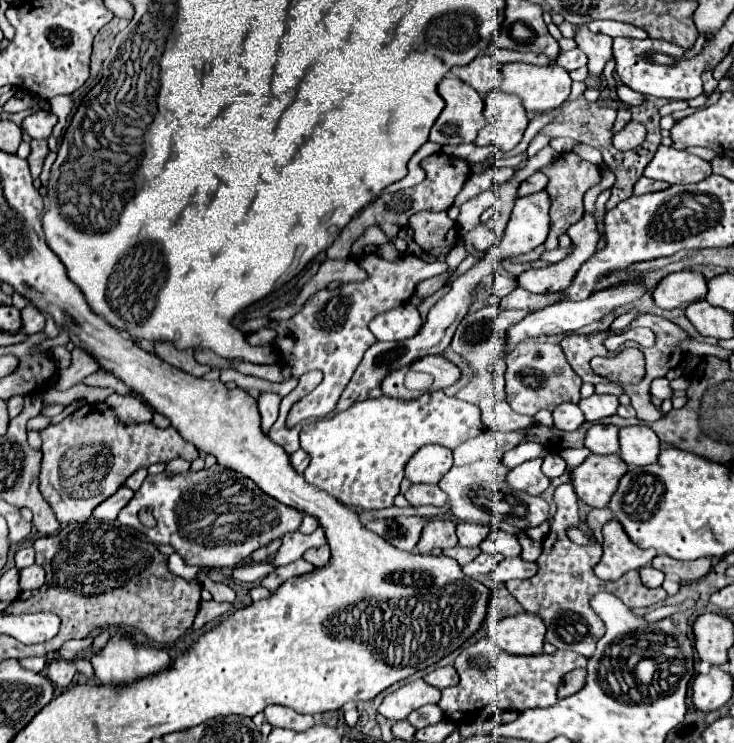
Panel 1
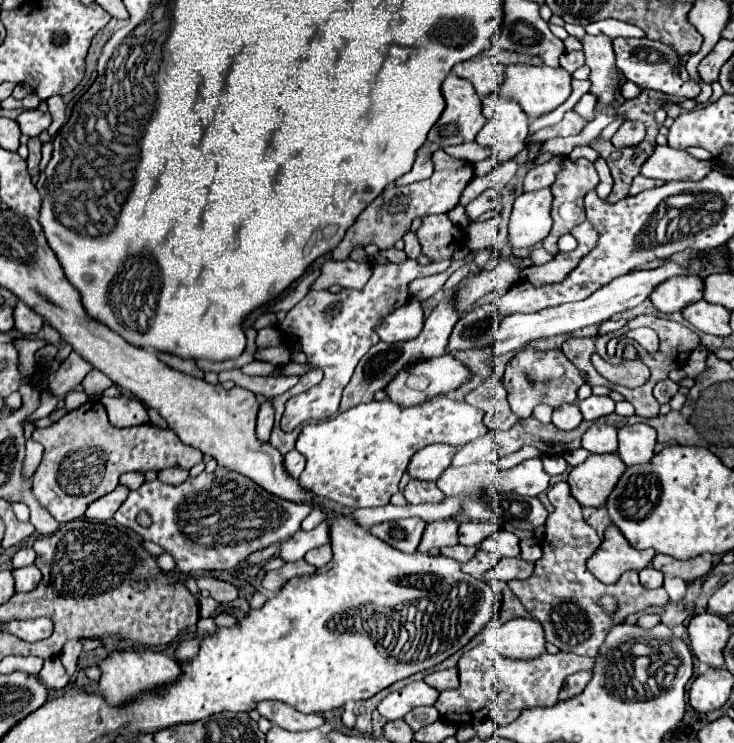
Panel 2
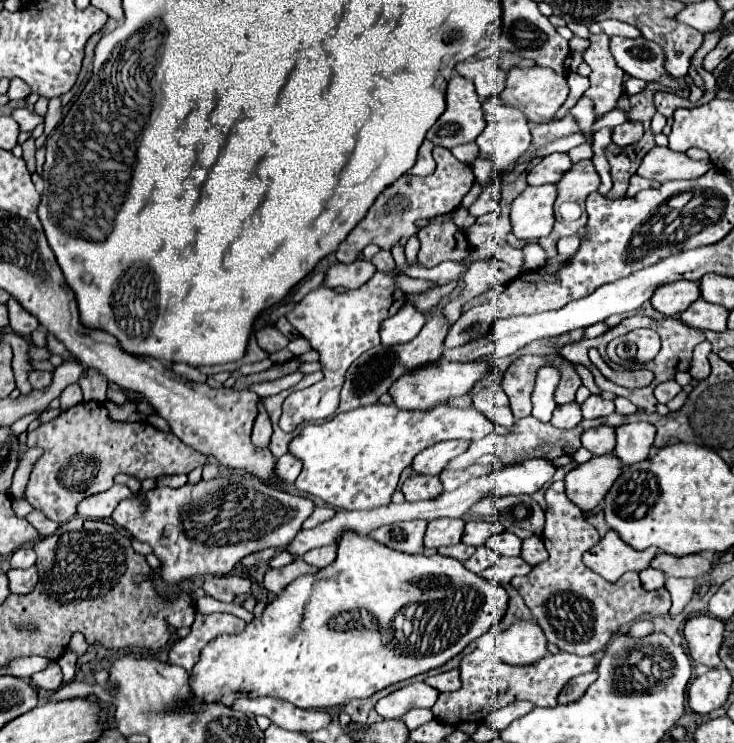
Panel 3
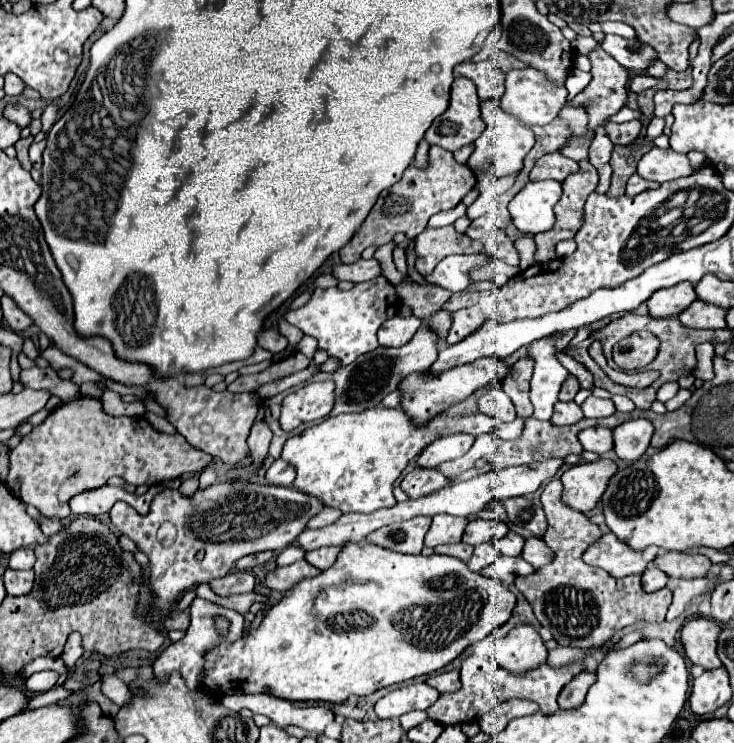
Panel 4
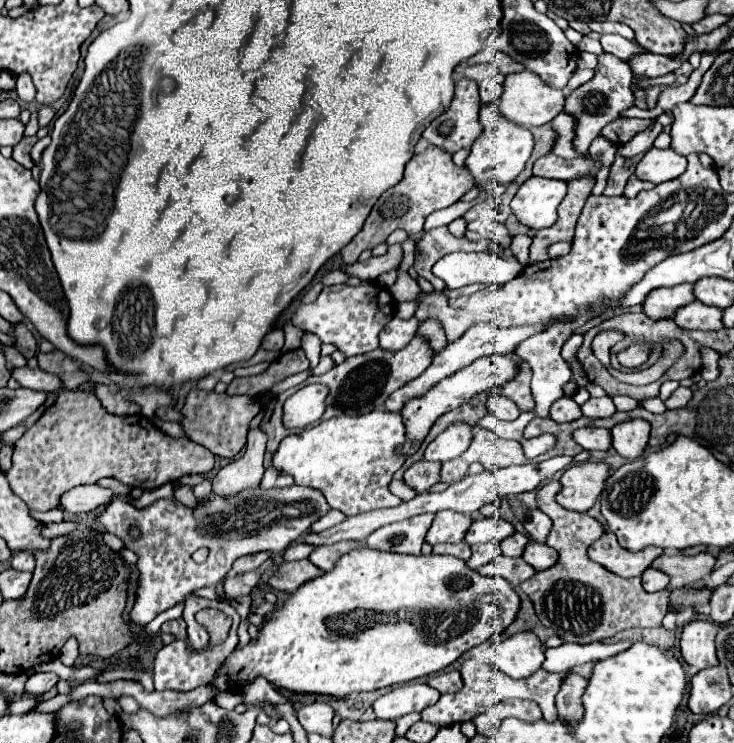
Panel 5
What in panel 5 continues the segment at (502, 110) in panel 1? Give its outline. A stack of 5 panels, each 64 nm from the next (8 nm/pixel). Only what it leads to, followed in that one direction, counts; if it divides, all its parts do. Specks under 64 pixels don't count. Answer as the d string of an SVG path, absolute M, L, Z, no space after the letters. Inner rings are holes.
M488 104L480 108L480 122L482 122L482 134L474 140L470 156L466 158L466 168L470 172L470 176L474 178L474 186L476 188L484 188L490 182L496 184L510 184L522 170L524 164L530 158L534 140L528 128L516 126L514 122L506 120L500 110L498 104Z

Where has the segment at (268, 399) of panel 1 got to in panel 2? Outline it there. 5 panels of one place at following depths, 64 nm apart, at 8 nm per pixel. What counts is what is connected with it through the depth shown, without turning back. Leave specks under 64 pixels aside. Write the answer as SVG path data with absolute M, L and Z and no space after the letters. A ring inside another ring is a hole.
M266 400L266 402L260 406L258 422L256 422L256 436L258 436L260 442L268 442L272 424L274 424L274 410L272 410L272 406L270 406L270 400Z

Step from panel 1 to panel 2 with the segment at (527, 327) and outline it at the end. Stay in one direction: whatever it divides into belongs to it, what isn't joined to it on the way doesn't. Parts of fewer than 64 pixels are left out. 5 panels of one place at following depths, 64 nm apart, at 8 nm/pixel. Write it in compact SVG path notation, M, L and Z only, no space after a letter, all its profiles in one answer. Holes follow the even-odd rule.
M696 252L688 260L688 266L682 266L682 264L678 264L674 260L666 260L664 264L660 264L654 270L634 270L634 272L630 272L626 276L620 276L620 278L612 280L612 284L606 284L606 286L598 288L586 300L544 308L542 312L536 312L536 314L512 314L512 316L506 316L498 326L498 340L496 340L492 350L494 350L496 356L500 356L500 354L506 354L506 352L520 350L520 348L524 348L526 344L530 344L532 340L538 340L538 338L566 334L566 332L574 332L574 330L584 328L584 326L600 324L600 322L608 320L610 316L618 314L618 312L624 312L624 310L630 310L630 308L642 304L652 294L652 290L658 284L662 284L664 280L668 280L672 276L688 276L688 274L690 276L700 276L702 270L706 270L710 266L716 266L710 260L710 252Z

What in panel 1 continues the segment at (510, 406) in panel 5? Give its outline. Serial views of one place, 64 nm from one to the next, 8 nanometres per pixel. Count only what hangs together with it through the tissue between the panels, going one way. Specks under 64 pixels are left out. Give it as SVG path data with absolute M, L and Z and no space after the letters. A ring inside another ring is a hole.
M486 306L484 308L484 318L476 318L476 334L454 334L450 348L454 352L458 352L460 356L464 356L470 366L476 370L474 380L462 390L458 392L458 398L470 404L476 404L482 410L482 422L498 432L512 432L518 428L526 428L528 424L534 422L534 418L530 416L520 416L516 414L508 402L506 402L506 392L504 392L504 352L506 350L506 330L510 324L522 320L528 312L524 310L510 310L506 314L502 314L502 310Z

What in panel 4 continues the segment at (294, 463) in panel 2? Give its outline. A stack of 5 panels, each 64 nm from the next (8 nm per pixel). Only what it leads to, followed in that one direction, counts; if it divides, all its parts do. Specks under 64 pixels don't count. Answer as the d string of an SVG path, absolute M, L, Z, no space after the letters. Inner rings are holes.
M276 460L266 470L266 482L268 484L286 484L286 486L292 486L292 482L294 482L294 468L288 466L284 460Z

